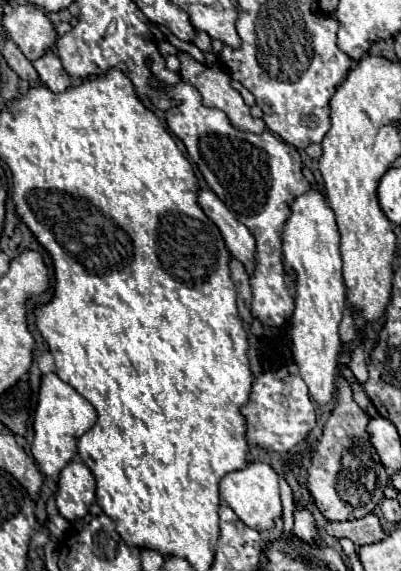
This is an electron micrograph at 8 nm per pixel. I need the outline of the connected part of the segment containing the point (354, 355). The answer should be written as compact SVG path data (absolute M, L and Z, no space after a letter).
M364 343L357 346L357 348L351 353L351 362L349 366L360 384L363 384L367 381L368 370L364 351Z

